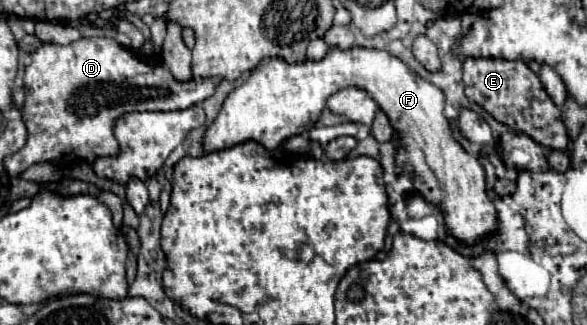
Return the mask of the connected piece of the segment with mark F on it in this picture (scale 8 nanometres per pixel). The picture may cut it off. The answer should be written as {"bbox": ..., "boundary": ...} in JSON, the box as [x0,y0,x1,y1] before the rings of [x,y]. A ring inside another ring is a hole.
{"bbox":[204,47,496,245],"boundary":[[[330,47],[320,61],[286,63],[280,57],[260,61],[250,77],[226,97],[218,117],[204,135],[204,149],[218,151],[244,141],[258,141],[266,149],[276,149],[282,141],[298,135],[302,127],[312,127],[326,107],[326,99],[346,87],[364,89],[386,113],[398,135],[396,165],[402,175],[414,181],[416,193],[442,211],[450,235],[464,245],[476,245],[488,233],[496,233],[496,209],[486,195],[484,167],[454,139],[442,113],[444,93],[388,51]]]}

